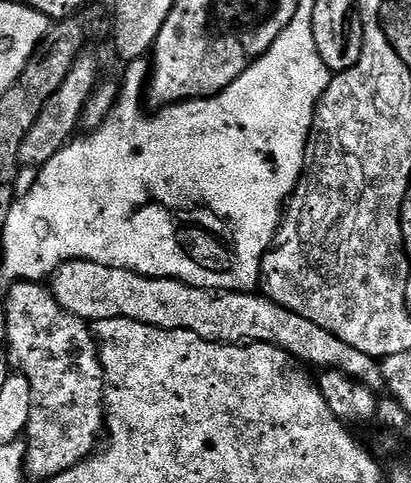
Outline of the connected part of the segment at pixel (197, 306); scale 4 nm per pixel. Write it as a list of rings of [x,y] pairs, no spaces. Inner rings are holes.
[[[78,258],[74,262],[61,262],[55,267],[56,275],[50,289],[57,304],[66,312],[84,319],[89,324],[102,320],[134,320],[163,330],[194,332],[207,342],[223,342],[229,346],[265,342],[284,350],[305,367],[320,366],[340,370],[348,378],[376,388],[382,382],[382,370],[377,359],[350,348],[335,338],[326,328],[318,328],[310,320],[282,308],[256,292],[239,290],[203,290],[173,278],[147,278],[126,268],[114,268],[101,262],[87,262]]]

